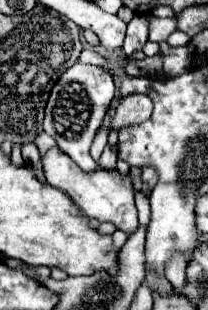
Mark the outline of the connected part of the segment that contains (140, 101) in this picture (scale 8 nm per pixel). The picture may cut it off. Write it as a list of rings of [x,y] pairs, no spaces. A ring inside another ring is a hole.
[[[127,94],[125,98],[119,98],[119,104],[115,108],[115,116],[111,118],[111,130],[121,130],[121,126],[141,124],[151,116],[153,102],[145,94]]]

